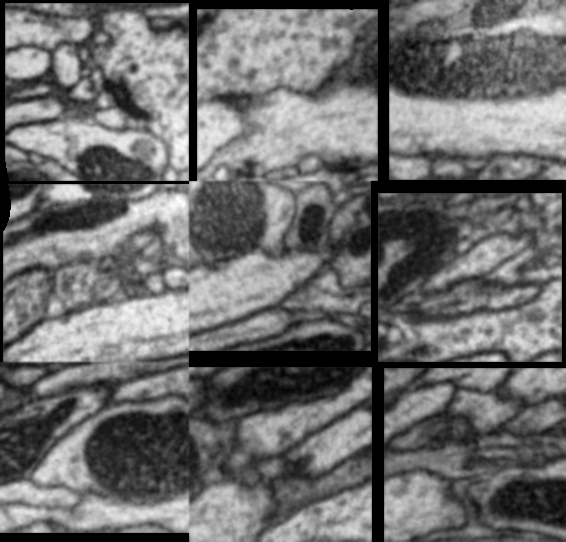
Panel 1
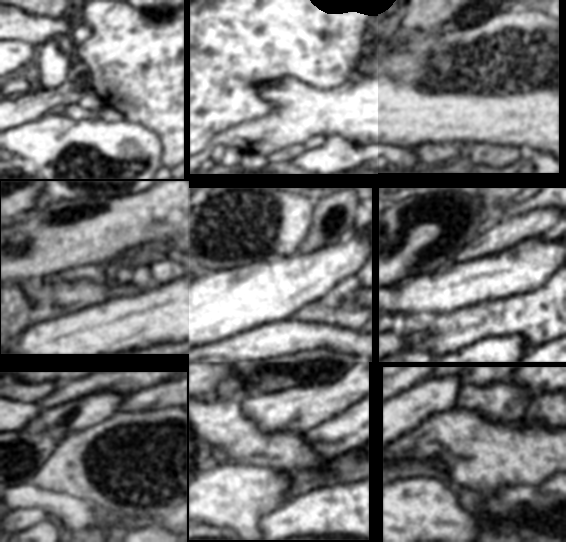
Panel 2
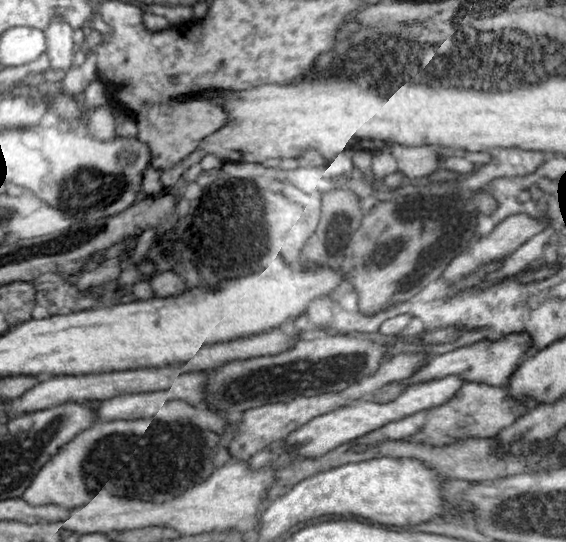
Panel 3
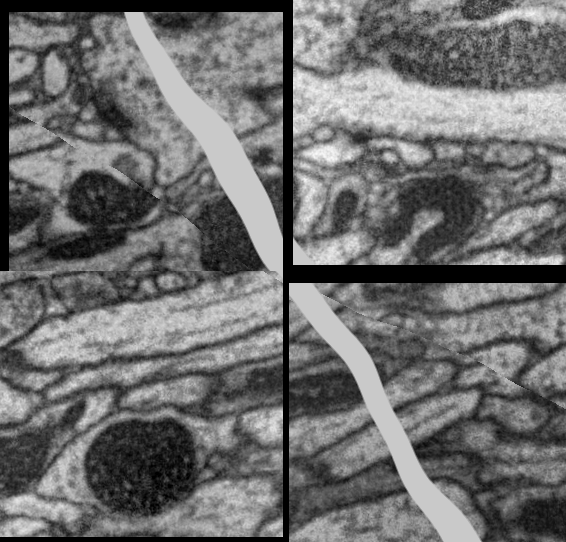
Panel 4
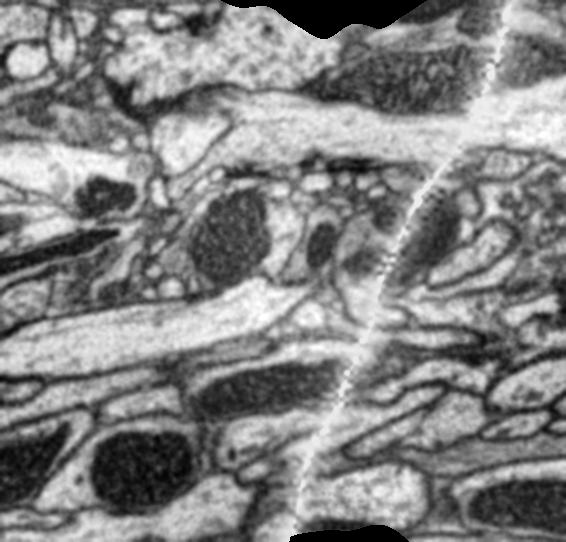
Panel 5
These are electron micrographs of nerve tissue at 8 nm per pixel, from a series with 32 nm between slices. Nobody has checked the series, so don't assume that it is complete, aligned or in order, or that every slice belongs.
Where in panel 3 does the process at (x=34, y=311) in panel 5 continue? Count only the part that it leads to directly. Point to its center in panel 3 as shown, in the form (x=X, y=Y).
(x=8, y=305)

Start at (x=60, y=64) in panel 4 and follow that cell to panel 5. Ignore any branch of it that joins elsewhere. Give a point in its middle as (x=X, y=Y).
(x=62, y=42)

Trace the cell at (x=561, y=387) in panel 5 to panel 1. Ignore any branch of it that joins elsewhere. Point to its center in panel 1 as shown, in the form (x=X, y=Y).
(x=550, y=377)

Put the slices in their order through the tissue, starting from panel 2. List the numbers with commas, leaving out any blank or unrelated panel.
2, 4, 1, 3, 5

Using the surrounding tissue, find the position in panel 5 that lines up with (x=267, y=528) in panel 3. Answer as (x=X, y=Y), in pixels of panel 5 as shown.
(x=264, y=541)

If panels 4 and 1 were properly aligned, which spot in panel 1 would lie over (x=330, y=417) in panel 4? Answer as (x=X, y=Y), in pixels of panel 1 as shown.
(x=319, y=402)

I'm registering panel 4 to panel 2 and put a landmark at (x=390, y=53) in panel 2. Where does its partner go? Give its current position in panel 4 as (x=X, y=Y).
(x=398, y=39)

